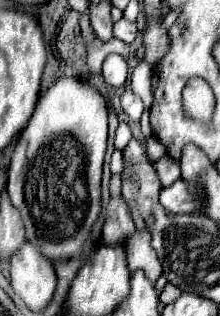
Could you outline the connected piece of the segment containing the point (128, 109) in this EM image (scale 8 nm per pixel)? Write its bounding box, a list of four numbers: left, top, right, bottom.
[120,93,144,121]

